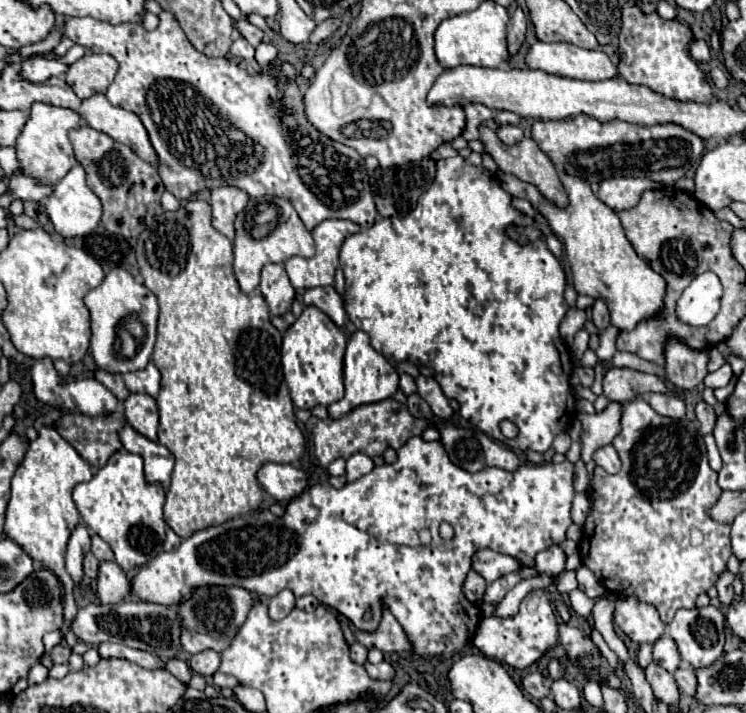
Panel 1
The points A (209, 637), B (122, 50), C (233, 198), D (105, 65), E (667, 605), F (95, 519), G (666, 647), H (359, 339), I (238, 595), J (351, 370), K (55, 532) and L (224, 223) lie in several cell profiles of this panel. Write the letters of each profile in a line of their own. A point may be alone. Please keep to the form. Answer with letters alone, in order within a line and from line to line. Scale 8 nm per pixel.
A I
B
C L
D
E
F
G
H J
K

